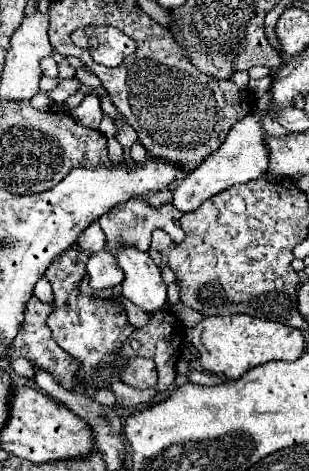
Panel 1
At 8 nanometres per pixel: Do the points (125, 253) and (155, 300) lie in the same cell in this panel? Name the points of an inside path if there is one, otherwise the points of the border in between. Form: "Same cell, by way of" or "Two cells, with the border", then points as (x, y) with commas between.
Same cell, by way of (125, 261), (155, 299)

